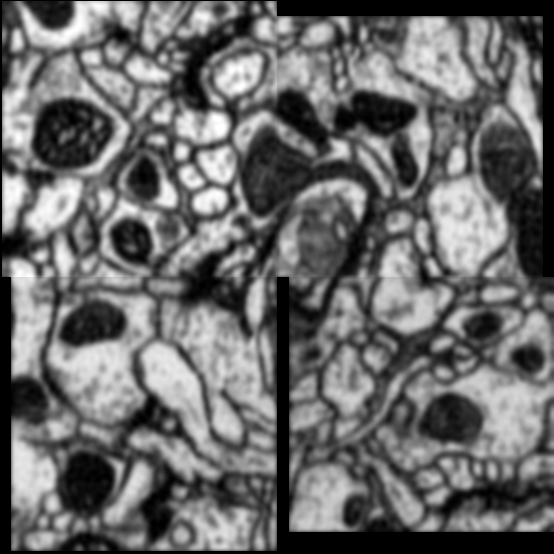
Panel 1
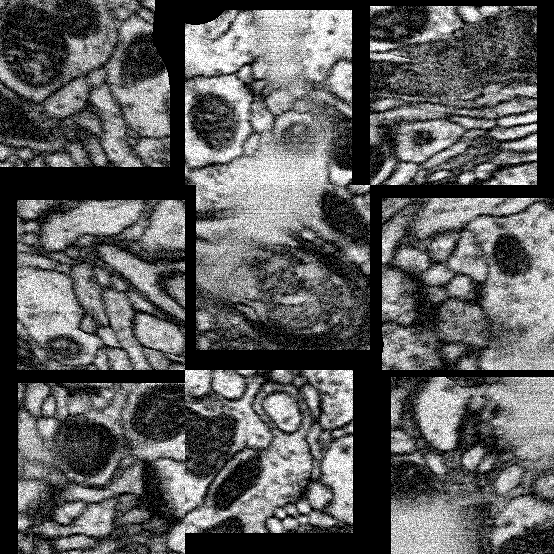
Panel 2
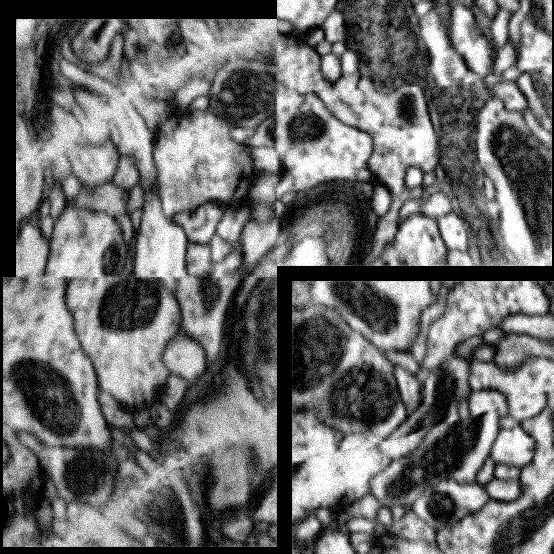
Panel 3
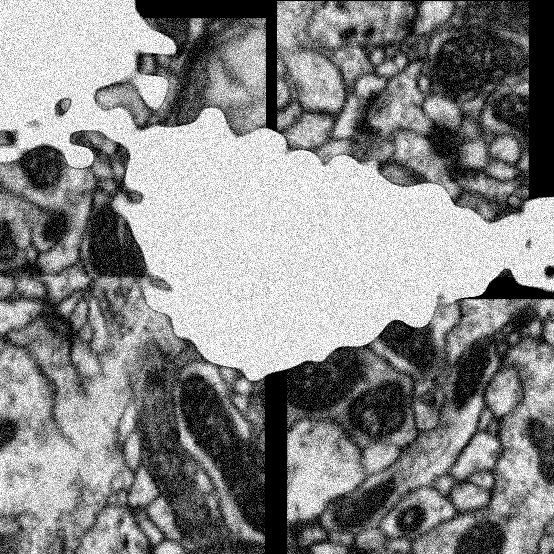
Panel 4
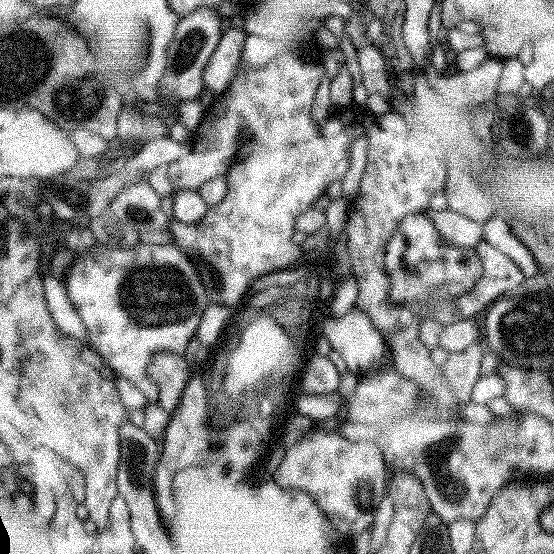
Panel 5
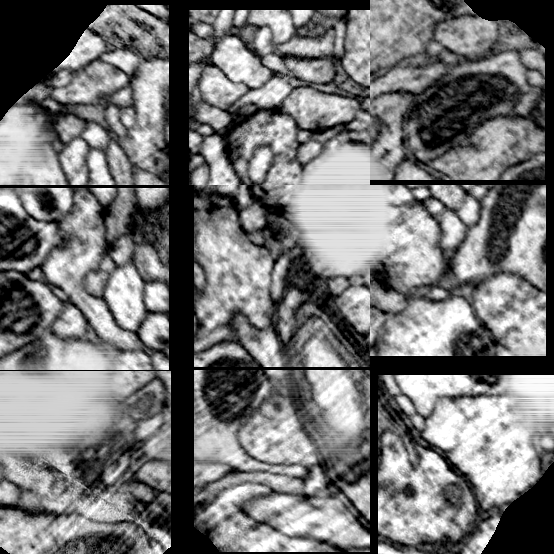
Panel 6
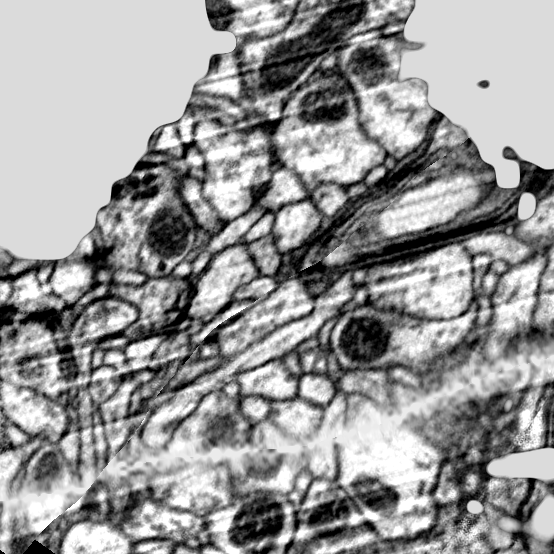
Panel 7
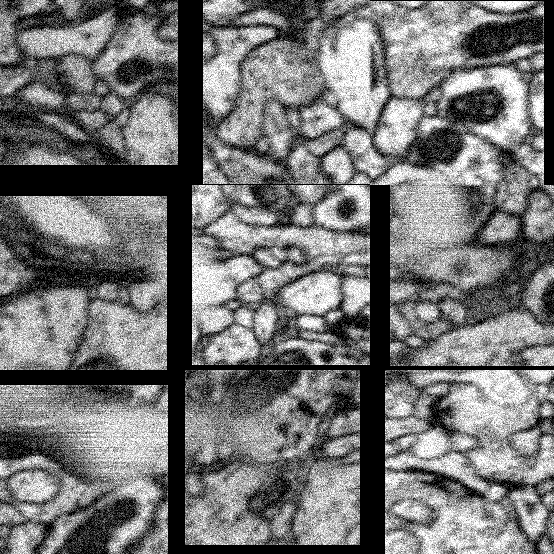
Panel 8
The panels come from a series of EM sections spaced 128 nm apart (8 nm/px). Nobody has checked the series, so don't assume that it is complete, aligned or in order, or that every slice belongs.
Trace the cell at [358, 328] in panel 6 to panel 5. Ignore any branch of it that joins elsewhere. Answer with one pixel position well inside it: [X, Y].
[322, 377]

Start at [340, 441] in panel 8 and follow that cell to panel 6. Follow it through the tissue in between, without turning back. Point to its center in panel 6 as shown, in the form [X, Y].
[318, 70]

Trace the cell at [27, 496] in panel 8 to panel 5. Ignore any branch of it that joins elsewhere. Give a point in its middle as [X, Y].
[459, 469]

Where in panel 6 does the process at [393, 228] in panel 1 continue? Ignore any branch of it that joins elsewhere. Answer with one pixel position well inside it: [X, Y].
[315, 111]

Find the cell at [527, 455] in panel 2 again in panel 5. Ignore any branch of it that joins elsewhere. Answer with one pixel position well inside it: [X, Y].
[499, 234]

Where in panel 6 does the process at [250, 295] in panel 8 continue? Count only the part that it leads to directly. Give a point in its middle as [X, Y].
[338, 285]

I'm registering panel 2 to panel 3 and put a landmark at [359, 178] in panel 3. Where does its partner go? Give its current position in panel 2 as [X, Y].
[360, 321]

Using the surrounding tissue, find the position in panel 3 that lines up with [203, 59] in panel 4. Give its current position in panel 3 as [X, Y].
[237, 308]

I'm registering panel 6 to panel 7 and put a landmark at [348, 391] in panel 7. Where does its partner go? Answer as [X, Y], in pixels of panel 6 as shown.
[154, 364]

